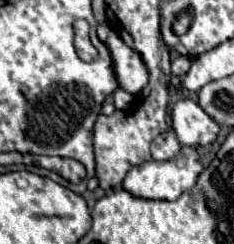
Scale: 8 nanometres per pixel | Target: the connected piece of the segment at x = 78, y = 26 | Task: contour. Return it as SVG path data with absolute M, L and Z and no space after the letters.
M83 19L75 21L73 29L75 29L75 49L77 49L77 55L83 61L95 61L95 57L99 53L93 47L93 43L89 41L89 25L87 25L87 21L83 21Z

